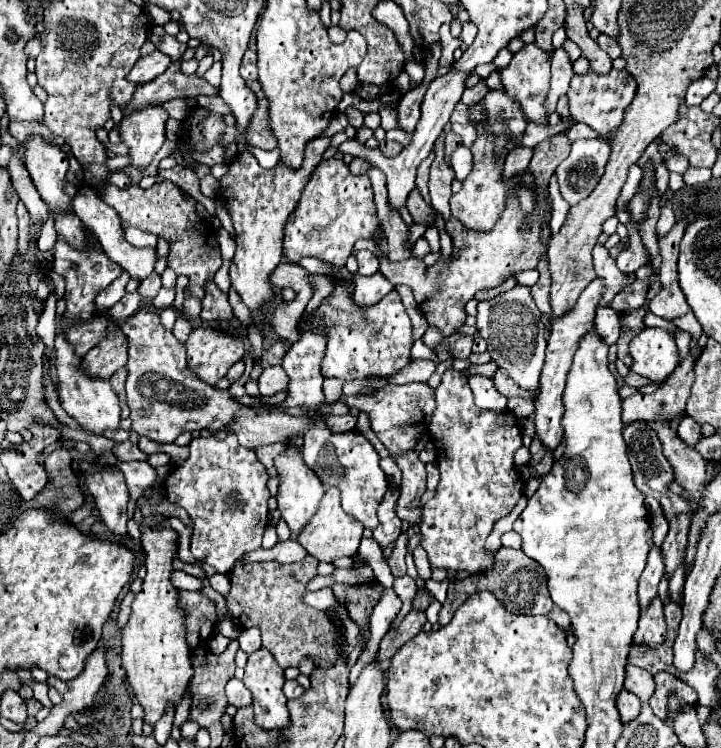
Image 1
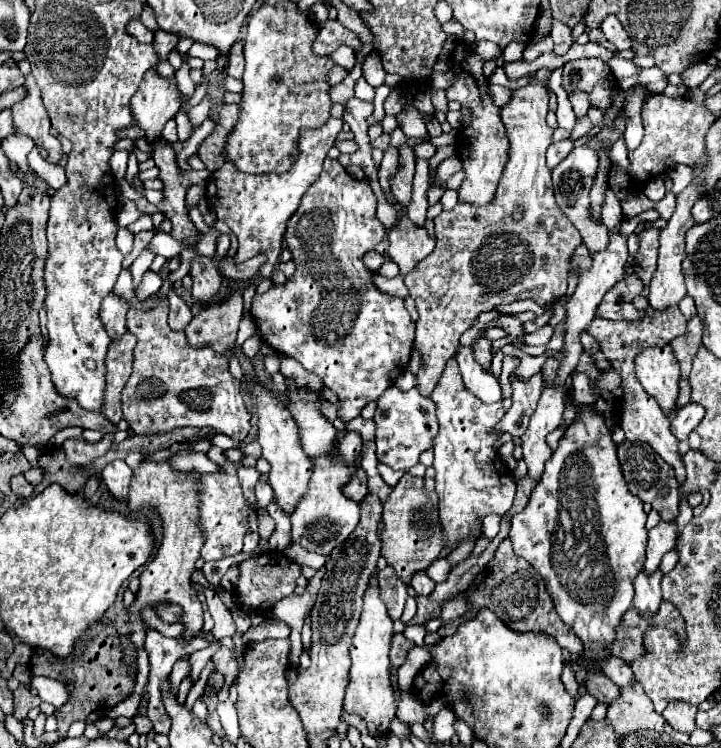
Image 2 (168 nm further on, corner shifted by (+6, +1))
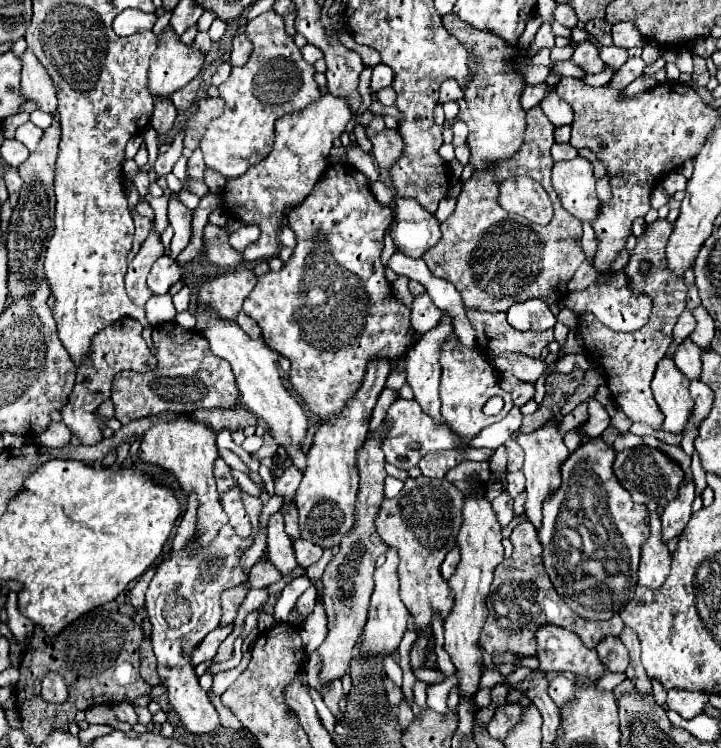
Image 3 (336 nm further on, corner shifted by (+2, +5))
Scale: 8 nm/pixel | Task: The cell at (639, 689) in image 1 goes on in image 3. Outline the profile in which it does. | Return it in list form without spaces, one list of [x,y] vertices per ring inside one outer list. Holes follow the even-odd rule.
[[[609,636],[597,644],[597,654],[609,672],[625,672],[629,666],[629,652],[623,642],[615,636]]]

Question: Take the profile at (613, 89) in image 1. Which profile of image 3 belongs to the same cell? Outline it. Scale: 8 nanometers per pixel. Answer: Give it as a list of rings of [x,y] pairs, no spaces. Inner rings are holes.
[[[579,44],[571,56],[571,60],[581,68],[585,70],[587,74],[599,74],[605,70],[605,64],[603,60],[599,58],[599,52],[593,44]]]

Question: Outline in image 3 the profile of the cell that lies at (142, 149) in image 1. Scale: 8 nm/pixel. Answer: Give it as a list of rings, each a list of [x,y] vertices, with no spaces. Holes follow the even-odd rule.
[[[171,28],[159,40],[157,52],[151,56],[147,88],[153,98],[167,98],[189,84],[203,66],[203,54],[185,46]]]

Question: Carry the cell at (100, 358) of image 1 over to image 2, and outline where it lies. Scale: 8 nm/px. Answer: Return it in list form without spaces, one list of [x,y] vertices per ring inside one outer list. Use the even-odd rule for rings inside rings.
[[[109,292],[103,302],[101,302],[101,320],[111,336],[111,340],[115,340],[117,336],[123,336],[127,332],[125,326],[125,316],[127,316],[127,300],[115,292]]]

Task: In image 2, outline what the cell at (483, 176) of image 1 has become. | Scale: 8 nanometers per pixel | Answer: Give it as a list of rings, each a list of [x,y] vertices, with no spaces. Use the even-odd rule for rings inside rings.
[[[449,20],[443,24],[443,30],[447,36],[453,36],[457,40],[455,52],[451,56],[451,72],[455,76],[455,82],[447,88],[447,98],[457,100],[463,108],[471,112],[471,122],[461,130],[459,142],[465,142],[465,148],[461,150],[461,162],[463,162],[463,172],[465,180],[461,184],[459,200],[471,200],[471,204],[485,206],[493,200],[495,188],[501,180],[503,168],[507,164],[507,154],[509,154],[509,138],[505,132],[505,126],[501,122],[501,108],[495,106],[491,92],[489,92],[489,78],[483,74],[483,64],[485,60],[477,56],[473,50],[467,50],[463,36],[465,28],[457,20]]]

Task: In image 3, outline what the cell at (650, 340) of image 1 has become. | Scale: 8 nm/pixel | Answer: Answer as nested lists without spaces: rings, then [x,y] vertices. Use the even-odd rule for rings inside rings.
[[[671,356],[659,360],[651,380],[651,390],[665,416],[663,430],[683,432],[683,426],[693,408],[693,398],[689,396],[689,378],[677,370]]]

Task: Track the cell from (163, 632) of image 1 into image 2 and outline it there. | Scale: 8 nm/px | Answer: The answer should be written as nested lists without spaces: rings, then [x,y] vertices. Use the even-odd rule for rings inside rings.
[[[149,456],[141,458],[141,466],[133,470],[131,488],[129,488],[129,508],[131,512],[143,512],[145,508],[151,508],[161,514],[163,518],[163,542],[157,548],[157,554],[147,564],[145,572],[141,574],[141,590],[137,594],[137,602],[133,608],[129,608],[131,616],[131,640],[135,648],[143,646],[145,640],[145,626],[139,618],[141,608],[151,606],[155,608],[159,602],[173,602],[183,608],[183,624],[187,626],[187,632],[181,636],[185,640],[193,638],[193,632],[199,632],[203,626],[203,610],[201,602],[197,598],[197,592],[191,588],[191,574],[195,572],[195,562],[201,558],[199,552],[203,548],[205,536],[199,524],[199,472],[181,472],[175,470],[167,460],[165,462],[153,462]]]

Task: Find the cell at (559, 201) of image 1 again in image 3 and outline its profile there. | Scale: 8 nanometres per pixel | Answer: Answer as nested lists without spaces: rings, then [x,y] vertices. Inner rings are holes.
[[[570,143],[557,144],[551,148],[551,156],[555,162],[570,160],[578,156],[578,151]]]

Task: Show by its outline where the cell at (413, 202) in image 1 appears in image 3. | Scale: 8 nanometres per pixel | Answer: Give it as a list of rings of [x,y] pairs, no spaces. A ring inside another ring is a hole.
[[[385,130],[383,134],[373,136],[371,142],[373,142],[371,154],[373,154],[377,166],[381,166],[385,172],[389,172],[389,168],[401,158],[401,152],[403,152],[401,136],[395,130]]]

